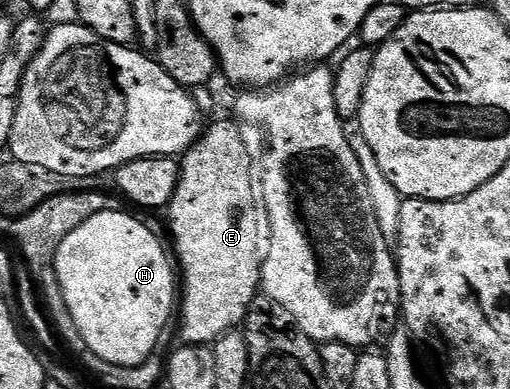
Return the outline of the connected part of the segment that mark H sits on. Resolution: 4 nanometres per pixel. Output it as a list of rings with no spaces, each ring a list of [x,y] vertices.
[[[126,210],[102,212],[77,226],[57,250],[55,259],[57,278],[61,282],[61,294],[73,322],[89,350],[113,366],[140,368],[160,347],[159,339],[171,320],[171,311],[177,308],[177,272],[167,261],[163,244]]]

